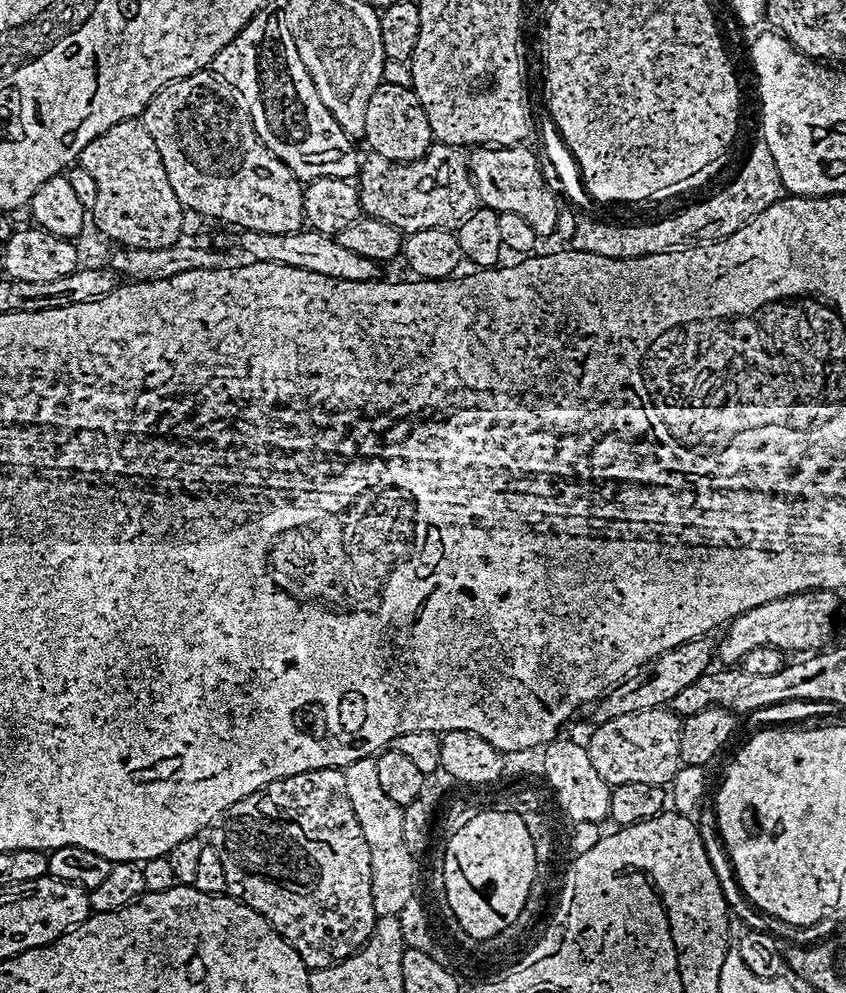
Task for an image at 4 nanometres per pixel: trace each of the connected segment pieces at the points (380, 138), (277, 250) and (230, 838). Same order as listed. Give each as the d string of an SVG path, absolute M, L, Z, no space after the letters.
M383 82L374 90L374 94L370 94L370 102L366 102L363 139L368 140L372 147L369 149L375 155L399 164L409 164L422 158L434 143L426 110L422 110L422 102L418 102L415 92L406 86Z
M301 230L286 234L262 234L261 232L241 231L240 248L245 257L258 262L278 262L278 266L294 266L302 270L310 270L314 274L329 276L335 280L350 282L366 282L375 280L381 275L381 265L370 258L362 258L362 254L353 254L350 250L338 246L335 238L324 236L321 232Z
M319 768L310 770L302 774L294 774L282 778L278 782L270 782L262 792L255 792L230 806L211 825L212 840L210 847L218 854L218 859L222 861L222 867L226 869L226 892L240 903L250 906L278 934L285 940L291 948L298 950L298 958L309 968L329 968L338 962L342 962L346 957L353 956L359 948L372 936L372 931L377 922L376 911L374 910L374 898L372 897L372 863L370 862L370 846L366 842L366 834L362 834L362 826L358 826L358 818L354 814L354 806L346 794L346 778L339 768Z

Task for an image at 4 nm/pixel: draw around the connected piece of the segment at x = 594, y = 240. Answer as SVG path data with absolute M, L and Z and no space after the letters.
M760 138L756 140L752 153L745 158L736 180L730 181L709 200L700 200L673 216L664 216L661 220L650 221L649 224L615 224L612 220L591 220L590 217L581 215L576 222L574 248L575 251L598 254L602 258L633 260L699 243L711 244L714 240L734 234L742 226L746 226L746 222L762 214L766 206L770 206L775 200L783 200L785 195L774 154L770 154L770 146L766 146L764 139Z

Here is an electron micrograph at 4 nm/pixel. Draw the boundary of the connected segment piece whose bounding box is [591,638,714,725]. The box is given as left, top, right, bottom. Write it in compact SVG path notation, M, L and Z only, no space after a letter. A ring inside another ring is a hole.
M708 638L691 640L682 646L674 646L674 650L666 650L655 660L643 664L632 675L621 680L595 701L596 713L593 714L591 723L593 725L605 724L614 718L622 718L622 714L634 714L638 710L671 705L672 699L681 690L686 690L686 686L704 679L704 673L713 667L714 644L710 641L711 639Z

